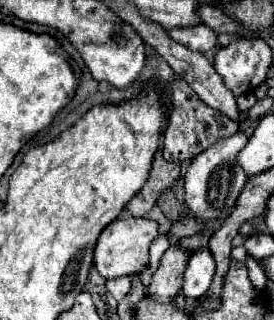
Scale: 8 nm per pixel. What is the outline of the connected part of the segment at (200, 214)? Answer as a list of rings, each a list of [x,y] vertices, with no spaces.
[[[237,131],[235,135],[217,141],[213,147],[207,147],[203,153],[199,153],[191,161],[191,165],[185,173],[185,203],[189,207],[189,213],[197,221],[221,219],[221,217],[229,215],[231,209],[235,207],[237,197],[247,181],[243,167],[237,163],[237,153],[243,149],[247,139],[249,137],[243,131]]]

